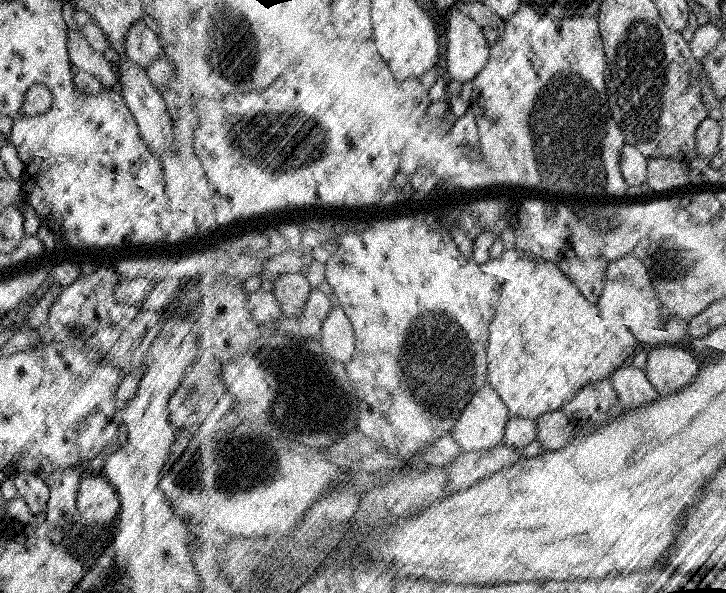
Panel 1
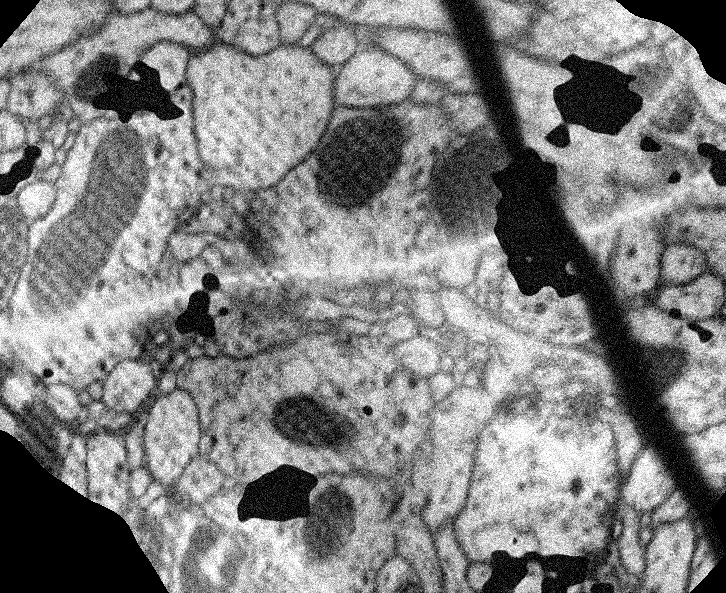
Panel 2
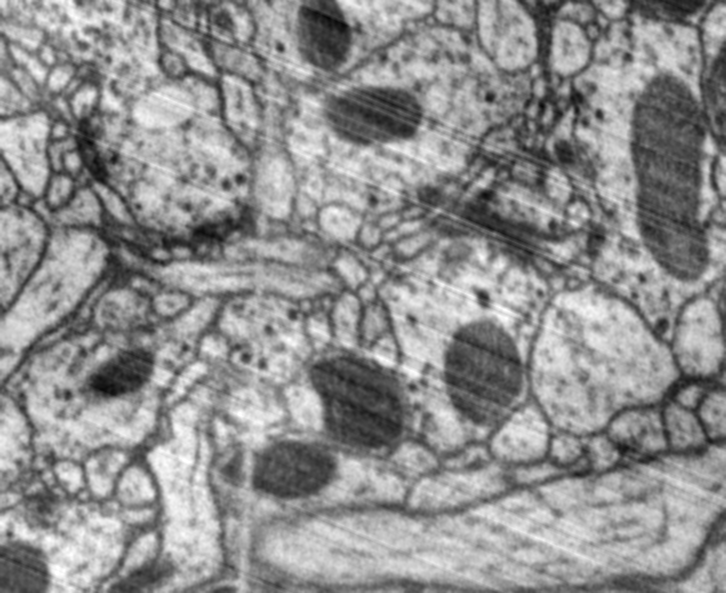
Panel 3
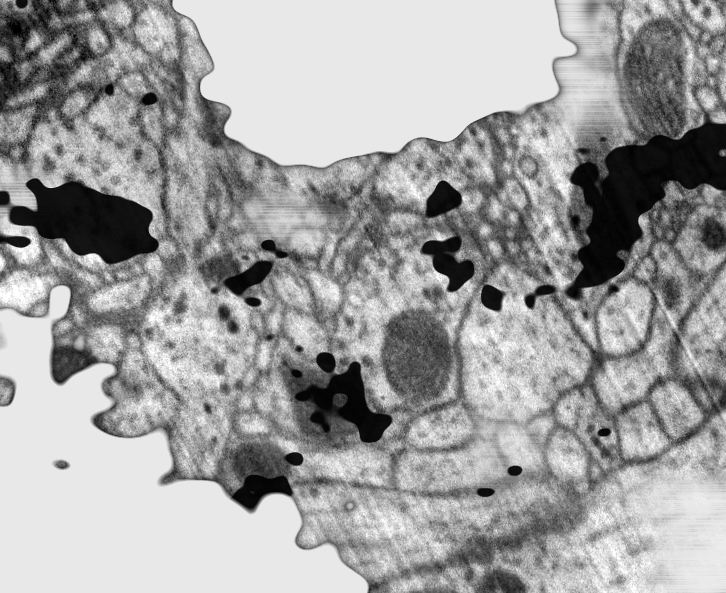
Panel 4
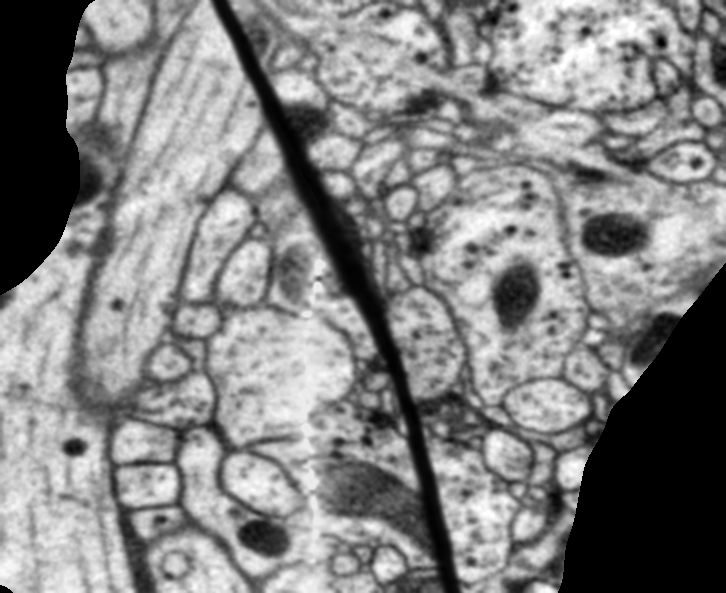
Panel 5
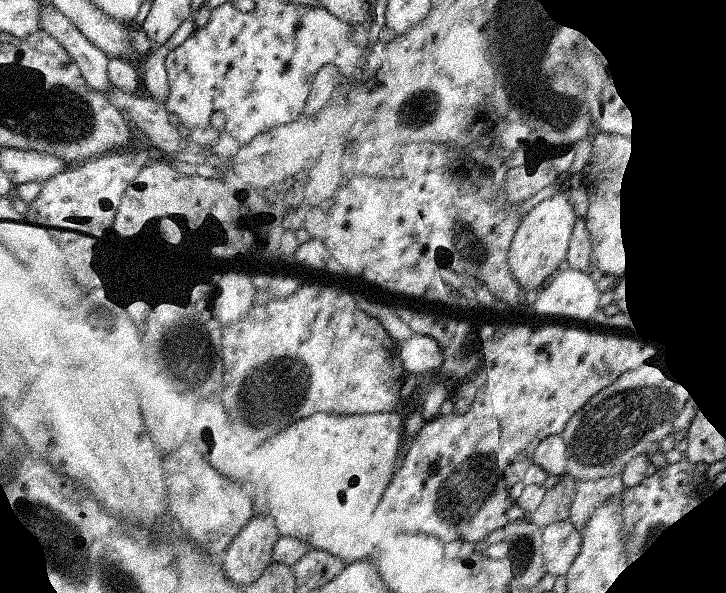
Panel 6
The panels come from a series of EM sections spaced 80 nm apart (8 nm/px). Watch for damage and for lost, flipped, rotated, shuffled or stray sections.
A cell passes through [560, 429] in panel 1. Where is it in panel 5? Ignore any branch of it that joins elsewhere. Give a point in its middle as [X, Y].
[169, 363]

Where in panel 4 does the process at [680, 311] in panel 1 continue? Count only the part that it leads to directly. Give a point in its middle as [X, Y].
[622, 381]

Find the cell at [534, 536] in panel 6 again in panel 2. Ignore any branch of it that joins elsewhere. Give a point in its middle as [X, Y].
[32, 95]

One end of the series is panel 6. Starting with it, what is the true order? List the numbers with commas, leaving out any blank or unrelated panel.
6, 4, 5, 2, 3, 1

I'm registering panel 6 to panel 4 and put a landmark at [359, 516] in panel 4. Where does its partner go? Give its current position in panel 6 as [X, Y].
[115, 432]

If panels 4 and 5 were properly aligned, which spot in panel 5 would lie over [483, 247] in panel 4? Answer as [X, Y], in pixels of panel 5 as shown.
[381, 376]

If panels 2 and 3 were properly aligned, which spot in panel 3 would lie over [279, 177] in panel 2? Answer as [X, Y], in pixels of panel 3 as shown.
[538, 318]

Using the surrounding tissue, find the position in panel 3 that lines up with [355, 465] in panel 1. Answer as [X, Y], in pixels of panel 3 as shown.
[394, 472]

